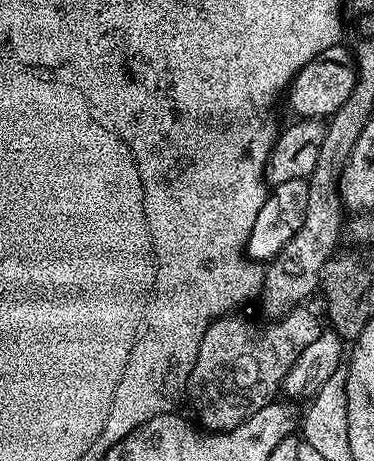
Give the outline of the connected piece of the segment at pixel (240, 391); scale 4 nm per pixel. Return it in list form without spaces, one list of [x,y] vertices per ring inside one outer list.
[[[304,309],[288,311],[280,315],[268,327],[254,327],[239,313],[214,319],[201,337],[201,349],[197,349],[197,361],[193,373],[189,373],[187,395],[195,402],[198,422],[208,431],[237,429],[257,409],[268,406],[276,394],[280,394],[283,379],[289,369],[312,341],[317,341],[321,324]]]

